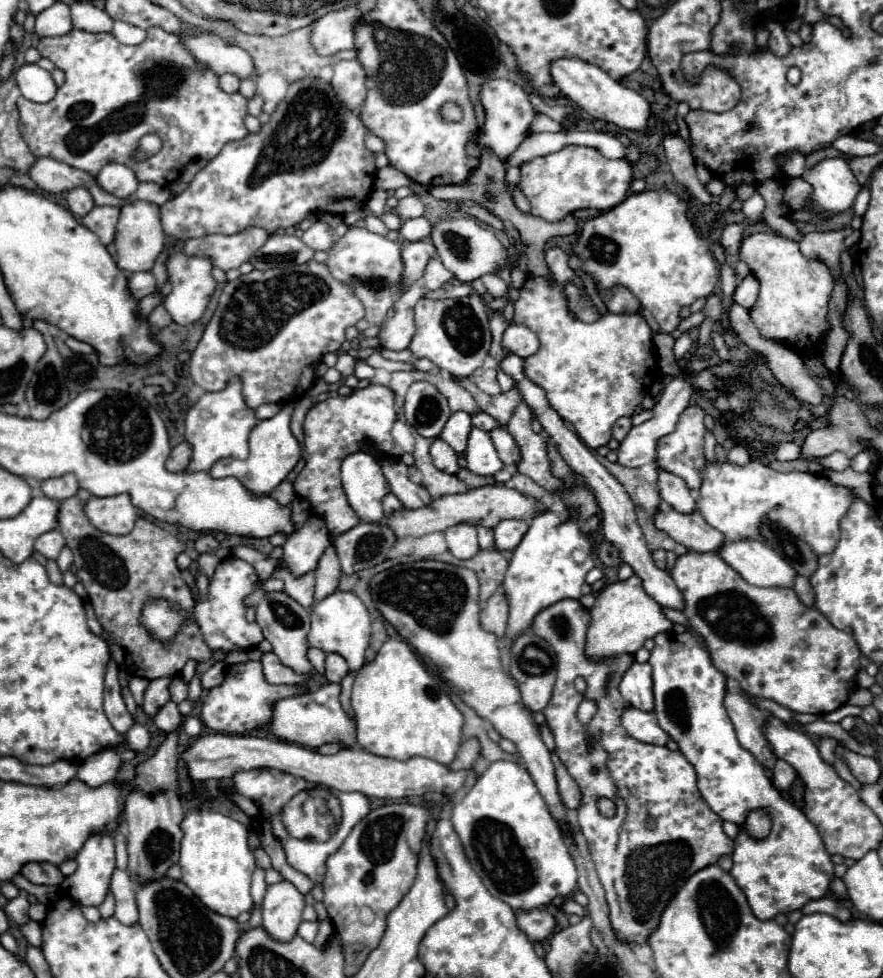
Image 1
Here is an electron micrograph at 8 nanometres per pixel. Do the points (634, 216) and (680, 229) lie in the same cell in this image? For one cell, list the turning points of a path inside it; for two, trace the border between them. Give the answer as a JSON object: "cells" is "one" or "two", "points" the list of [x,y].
{"cells":"one","points":[[657,225]]}

